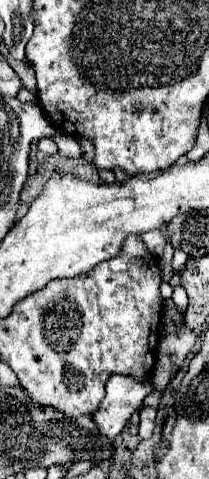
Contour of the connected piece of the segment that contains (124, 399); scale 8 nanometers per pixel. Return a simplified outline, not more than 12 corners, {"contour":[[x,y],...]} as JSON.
{"contour":[[113,375],[93,413],[113,441],[151,393],[151,379]]}

